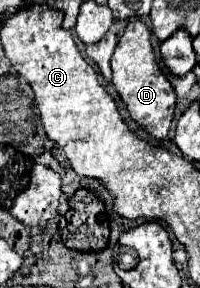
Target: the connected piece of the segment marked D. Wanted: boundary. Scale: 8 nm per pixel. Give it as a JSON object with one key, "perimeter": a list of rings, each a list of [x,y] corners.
{"perimeter":[[[140,19],[130,21],[124,35],[118,39],[116,51],[112,55],[112,85],[120,95],[120,99],[126,103],[128,113],[138,123],[138,127],[146,129],[158,141],[164,141],[168,137],[174,119],[176,93],[154,59],[154,51],[150,45],[150,31],[146,23]]]}

